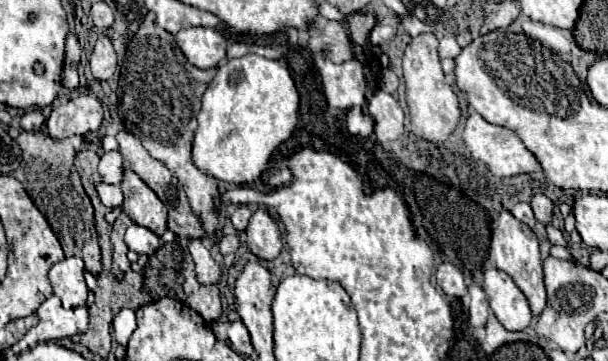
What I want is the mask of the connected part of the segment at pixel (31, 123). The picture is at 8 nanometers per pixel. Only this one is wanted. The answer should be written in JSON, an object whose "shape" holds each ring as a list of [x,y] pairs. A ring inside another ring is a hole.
{"shape":[[[39,108],[25,112],[21,118],[21,130],[41,130],[43,124],[45,124],[45,116]]]}

